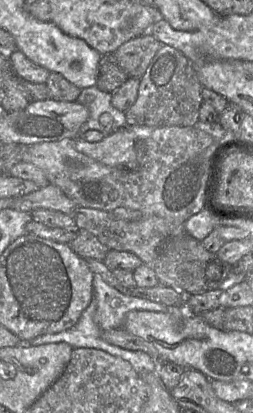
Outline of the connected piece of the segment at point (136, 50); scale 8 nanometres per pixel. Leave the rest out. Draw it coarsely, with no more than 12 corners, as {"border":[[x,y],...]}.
{"border":[[146,32],[111,55],[129,78],[140,79],[160,46]]}

